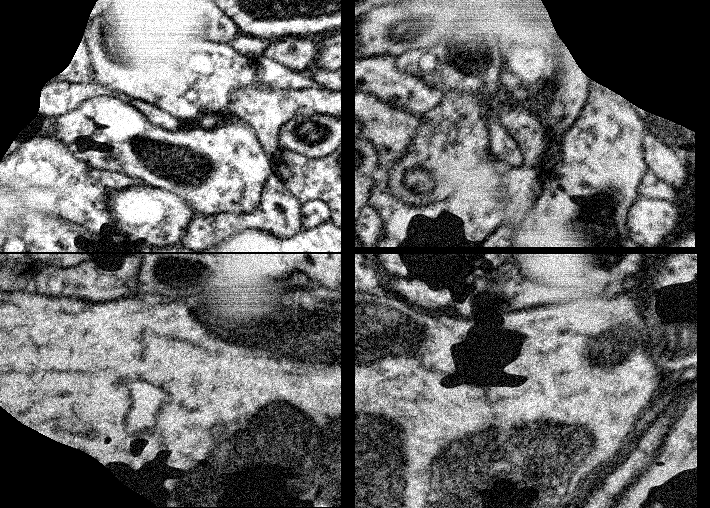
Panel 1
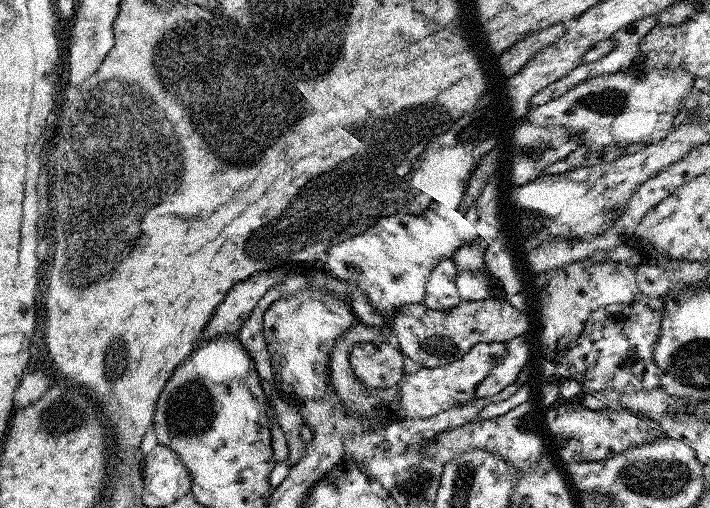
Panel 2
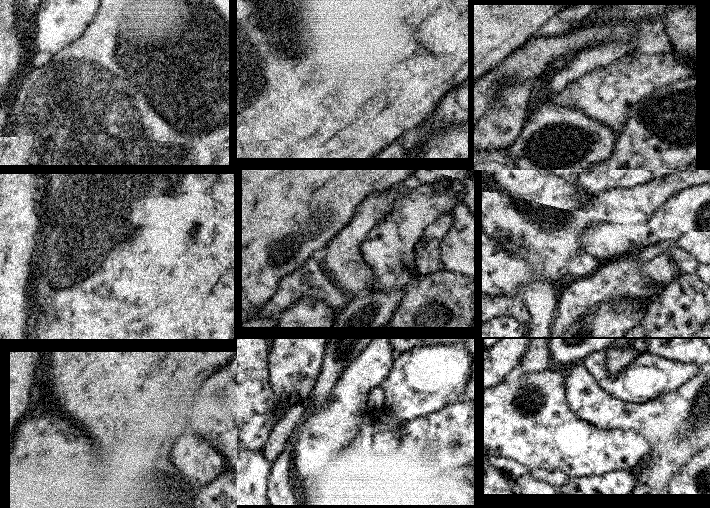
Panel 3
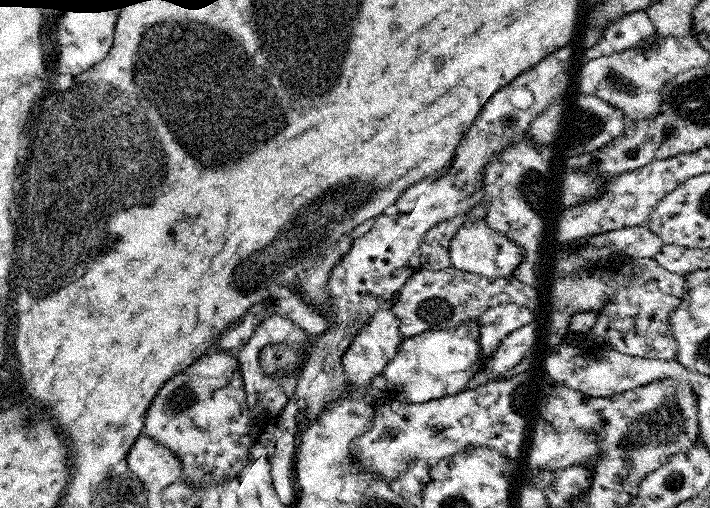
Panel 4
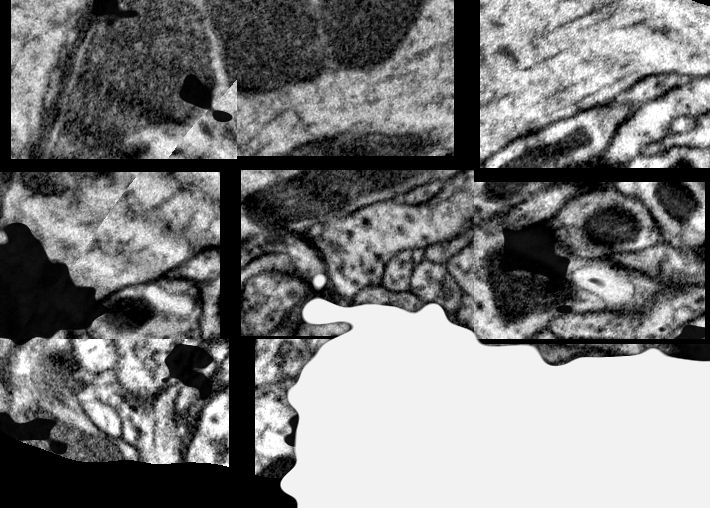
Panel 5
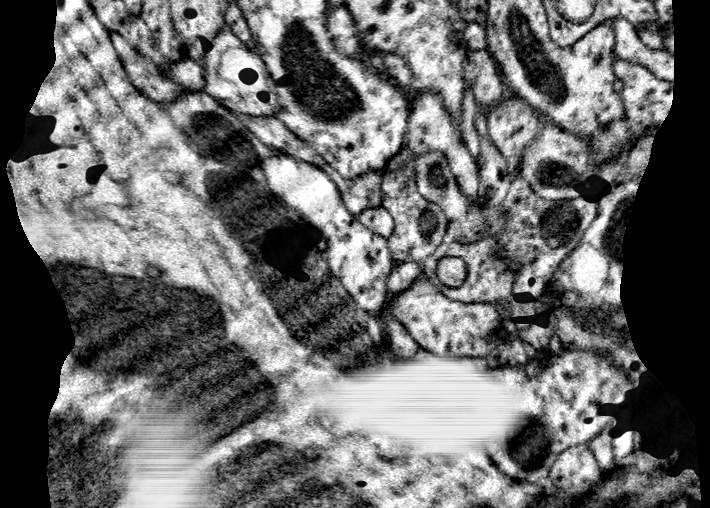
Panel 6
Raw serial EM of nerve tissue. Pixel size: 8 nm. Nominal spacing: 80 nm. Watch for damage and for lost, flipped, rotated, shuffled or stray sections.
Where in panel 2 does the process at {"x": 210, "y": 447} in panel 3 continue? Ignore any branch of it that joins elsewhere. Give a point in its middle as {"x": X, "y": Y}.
{"x": 166, "y": 477}

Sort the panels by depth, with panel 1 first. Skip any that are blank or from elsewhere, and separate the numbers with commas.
1, 6, 2, 5, 4, 3

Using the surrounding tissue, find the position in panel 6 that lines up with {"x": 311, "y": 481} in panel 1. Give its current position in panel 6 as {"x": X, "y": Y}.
{"x": 169, "y": 378}

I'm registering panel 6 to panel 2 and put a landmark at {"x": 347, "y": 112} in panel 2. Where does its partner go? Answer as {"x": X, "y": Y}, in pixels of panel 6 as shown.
{"x": 248, "y": 276}

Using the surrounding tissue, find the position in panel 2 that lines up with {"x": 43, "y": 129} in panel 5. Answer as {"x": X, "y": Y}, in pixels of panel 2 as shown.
{"x": 46, "y": 258}

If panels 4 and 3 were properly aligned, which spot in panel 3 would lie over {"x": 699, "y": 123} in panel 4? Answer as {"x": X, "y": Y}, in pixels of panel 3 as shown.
{"x": 672, "y": 143}

